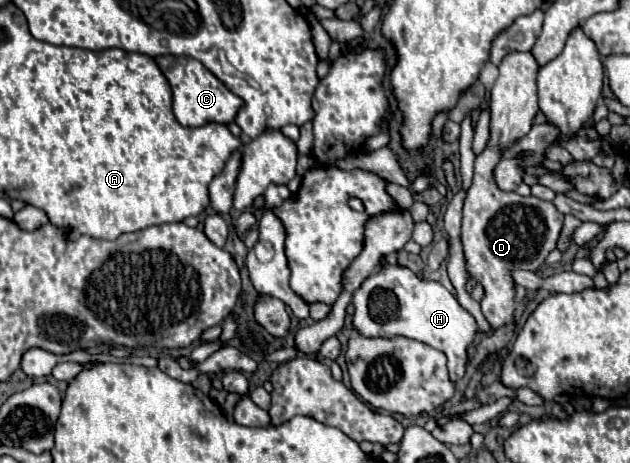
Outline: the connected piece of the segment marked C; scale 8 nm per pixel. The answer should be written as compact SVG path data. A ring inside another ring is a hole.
M166 55L156 57L156 63L170 83L174 97L174 115L184 127L202 127L206 123L228 125L234 121L238 109L242 107L242 99L234 95L230 89L226 89L226 85L218 81L218 77L214 77L200 61L192 57Z

